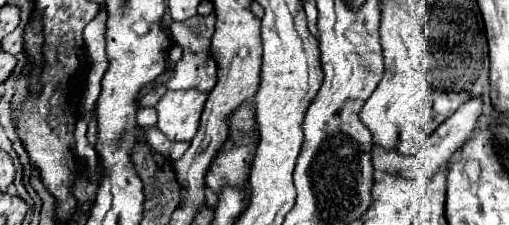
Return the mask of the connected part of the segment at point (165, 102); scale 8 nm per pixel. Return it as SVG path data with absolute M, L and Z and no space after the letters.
M199 90L167 92L157 104L159 130L169 140L191 140L197 134L207 94Z

